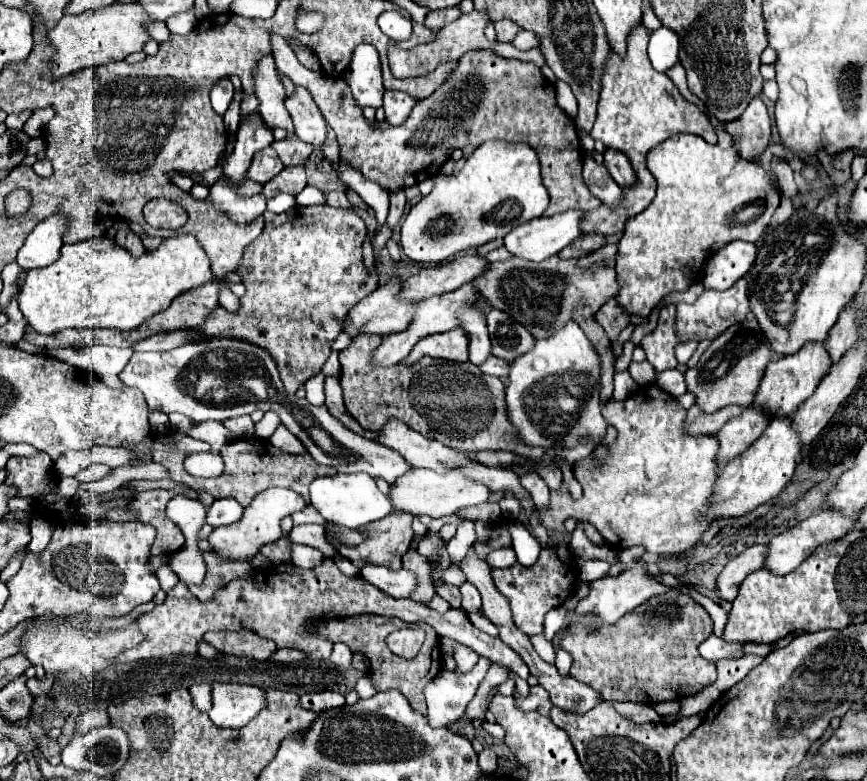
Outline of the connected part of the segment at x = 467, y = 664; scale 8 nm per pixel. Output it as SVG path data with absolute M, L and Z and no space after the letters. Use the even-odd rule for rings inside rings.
M460 644L454 648L454 660L456 660L458 672L470 672L478 662L478 654L472 648L466 648Z

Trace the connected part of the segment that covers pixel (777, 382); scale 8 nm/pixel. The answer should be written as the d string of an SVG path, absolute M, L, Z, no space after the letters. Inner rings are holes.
M808 342L796 354L780 356L778 360L774 360L774 364L768 364L762 376L760 388L756 392L754 404L770 412L770 416L790 414L814 394L820 380L830 372L830 366L832 366L832 360L826 346L822 342Z

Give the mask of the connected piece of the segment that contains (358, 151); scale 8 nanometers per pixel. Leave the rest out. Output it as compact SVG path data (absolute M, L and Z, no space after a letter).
M272 36L272 48L278 70L290 76L294 84L310 90L324 120L336 132L340 162L360 170L366 180L372 180L386 190L400 190L434 178L456 148L462 148L464 156L470 156L482 142L502 138L508 142L526 142L538 152L542 180L550 194L550 206L544 212L546 216L572 208L596 210L600 206L600 200L590 194L582 180L584 156L576 124L558 108L554 86L534 64L520 62L518 66L518 60L500 58L498 66L494 66L498 70L482 70L482 66L474 66L472 58L472 70L468 70L466 54L460 58L460 66L432 96L416 102L404 124L390 126L388 122L368 122L362 116L362 110L354 104L348 84L342 78L302 66L284 38Z

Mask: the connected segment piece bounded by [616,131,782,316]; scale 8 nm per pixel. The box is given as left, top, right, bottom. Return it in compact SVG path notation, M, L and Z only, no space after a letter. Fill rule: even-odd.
M724 131L717 135L716 146L708 144L700 136L680 134L650 150L648 170L658 182L656 198L644 212L626 222L628 230L624 230L624 236L618 244L616 272L622 286L616 300L626 312L648 316L652 308L662 304L662 298L668 292L686 290L690 280L700 274L704 260L718 252L724 244L732 240L756 242L758 238L762 238L776 208L780 206L782 190L776 182L776 176L764 170L760 162L740 158L738 146L730 134Z

